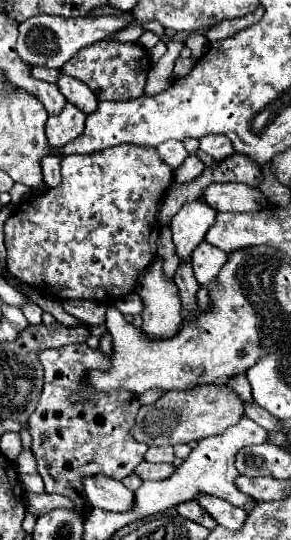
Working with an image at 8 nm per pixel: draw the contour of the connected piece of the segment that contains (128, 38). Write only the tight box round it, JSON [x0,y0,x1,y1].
[114,25,144,43]

